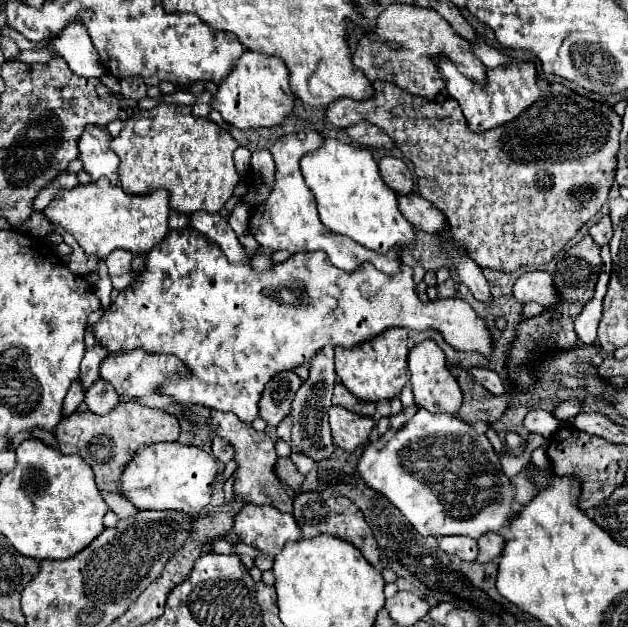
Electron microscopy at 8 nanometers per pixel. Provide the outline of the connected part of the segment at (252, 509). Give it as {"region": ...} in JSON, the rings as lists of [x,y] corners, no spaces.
{"region":[[[246,503],[234,517],[234,533],[242,543],[268,555],[278,555],[286,541],[298,541],[302,537],[292,513],[252,503]]]}

